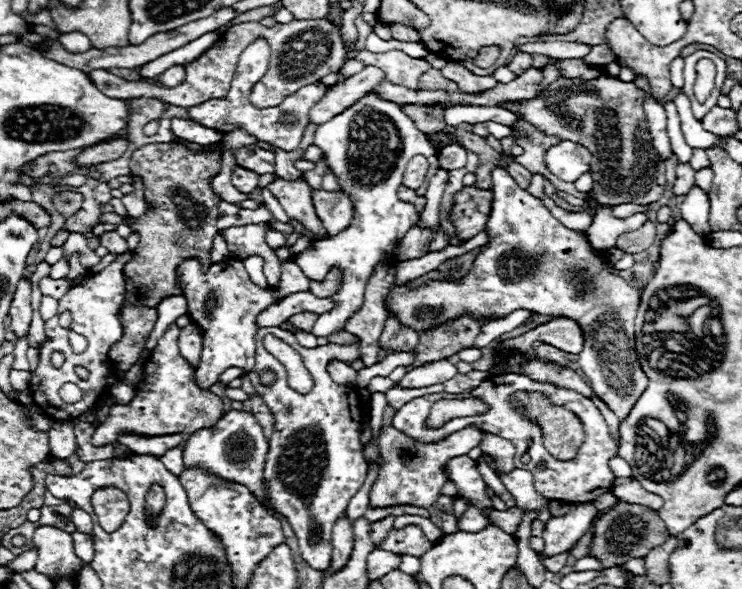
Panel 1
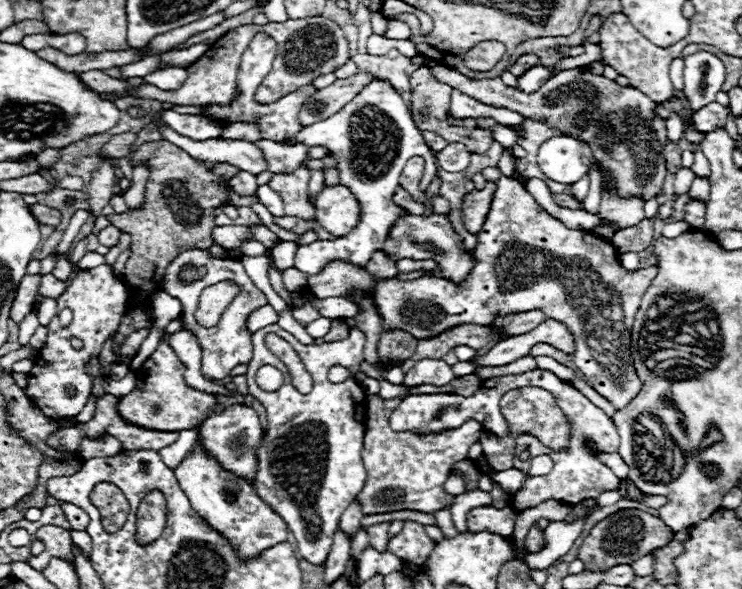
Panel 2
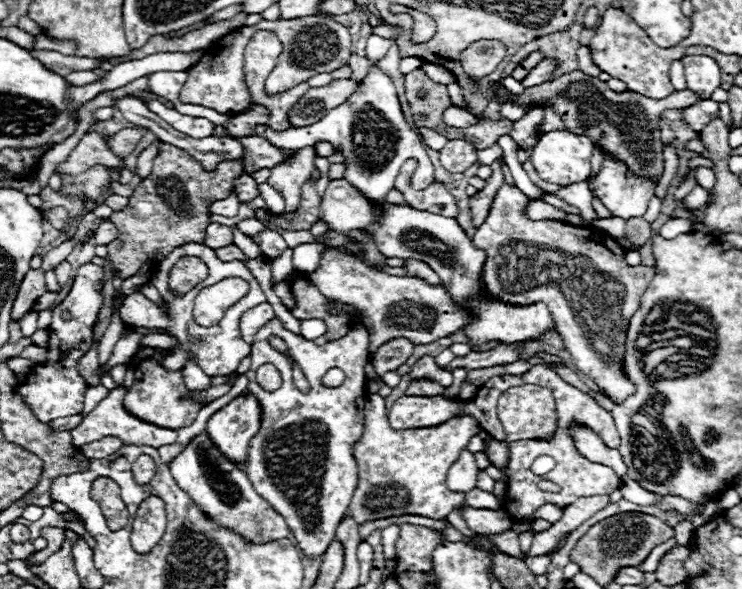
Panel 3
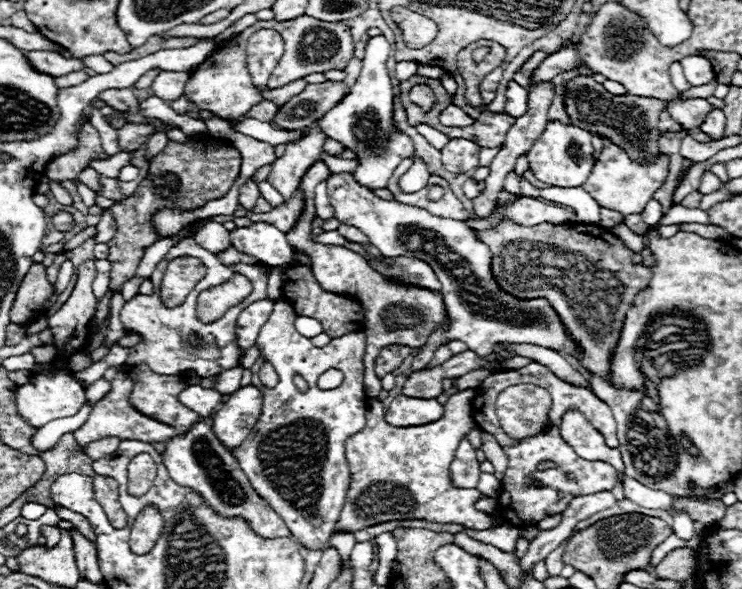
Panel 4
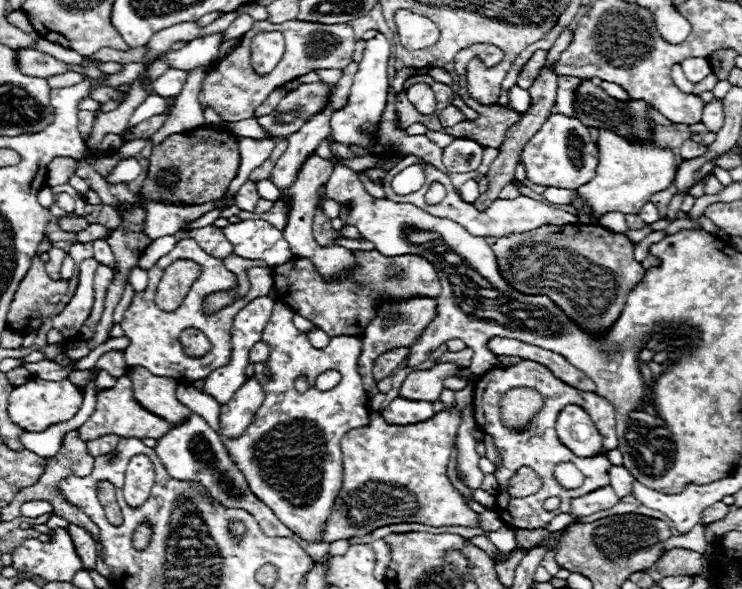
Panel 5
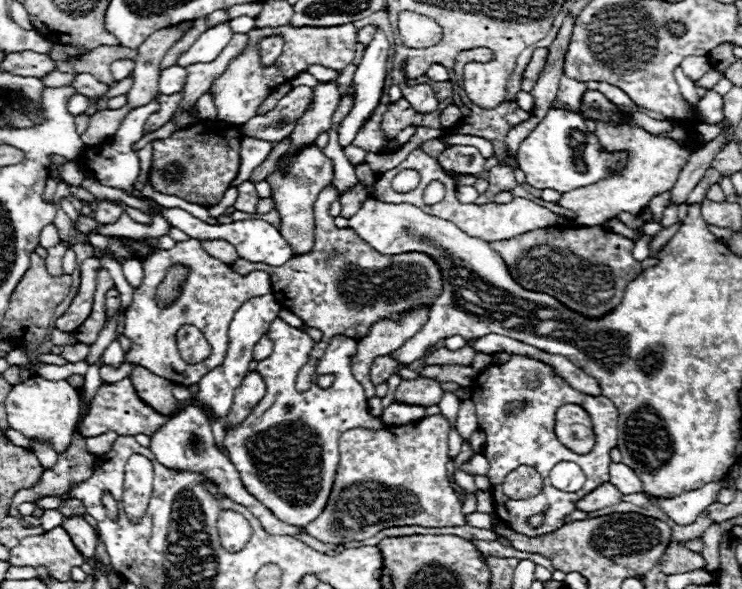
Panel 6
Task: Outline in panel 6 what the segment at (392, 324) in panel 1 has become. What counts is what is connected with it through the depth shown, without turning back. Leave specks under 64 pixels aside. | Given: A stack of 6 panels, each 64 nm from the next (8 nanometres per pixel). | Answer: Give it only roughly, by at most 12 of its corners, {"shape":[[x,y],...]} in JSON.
{"shape":[[380,356],[372,364],[372,384],[386,382],[396,372],[392,356]]}

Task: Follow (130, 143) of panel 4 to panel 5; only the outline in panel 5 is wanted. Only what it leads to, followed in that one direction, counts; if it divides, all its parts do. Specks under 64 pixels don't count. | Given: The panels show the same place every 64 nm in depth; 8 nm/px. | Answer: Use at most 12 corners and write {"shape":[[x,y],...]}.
{"shape":[[168,114],[140,122],[124,140],[150,138],[164,124]]}

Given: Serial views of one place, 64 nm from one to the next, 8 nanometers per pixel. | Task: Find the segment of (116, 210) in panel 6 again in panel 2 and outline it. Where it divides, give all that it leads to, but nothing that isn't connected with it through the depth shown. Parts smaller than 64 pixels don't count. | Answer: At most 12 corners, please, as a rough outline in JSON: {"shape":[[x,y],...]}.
{"shape":[[114,226],[100,230],[102,246],[112,248],[120,240],[120,230]]}

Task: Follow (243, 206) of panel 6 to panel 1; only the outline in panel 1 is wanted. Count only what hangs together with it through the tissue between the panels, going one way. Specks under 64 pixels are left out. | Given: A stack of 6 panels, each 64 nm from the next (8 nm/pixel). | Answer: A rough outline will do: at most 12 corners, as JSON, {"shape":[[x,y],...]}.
{"shape":[[234,166],[232,184],[250,194],[258,188],[260,174]]}

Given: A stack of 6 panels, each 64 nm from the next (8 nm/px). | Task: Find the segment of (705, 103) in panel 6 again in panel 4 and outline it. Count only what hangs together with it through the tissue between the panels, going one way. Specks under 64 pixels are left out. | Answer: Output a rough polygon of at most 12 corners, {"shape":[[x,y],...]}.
{"shape":[[714,108],[702,124],[712,140],[724,138],[724,112]]}

